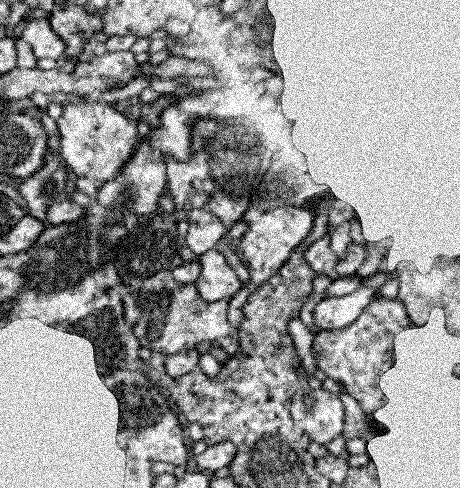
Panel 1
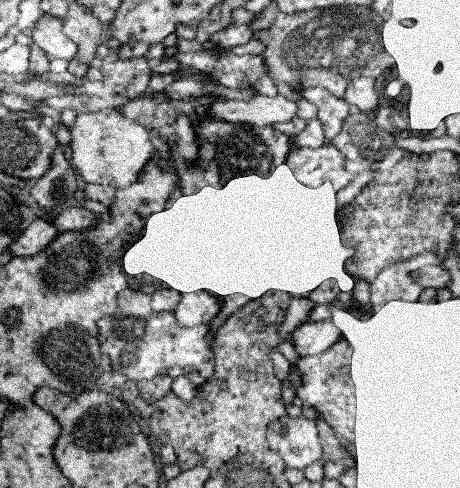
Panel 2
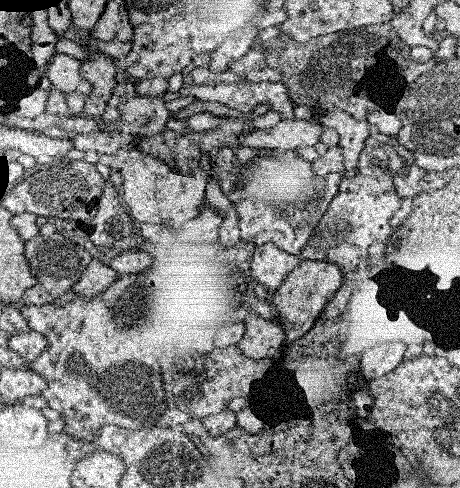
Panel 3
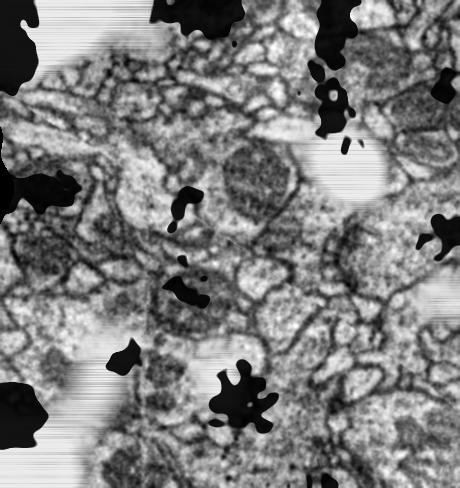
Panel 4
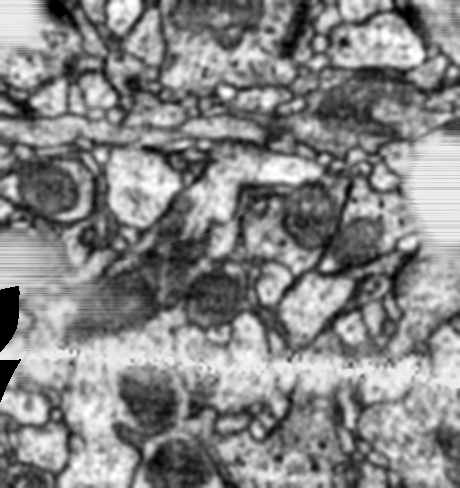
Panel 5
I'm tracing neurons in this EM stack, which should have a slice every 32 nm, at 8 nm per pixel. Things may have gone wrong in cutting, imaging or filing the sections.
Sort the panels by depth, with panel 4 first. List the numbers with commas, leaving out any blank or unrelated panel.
4, 3, 2, 1, 5

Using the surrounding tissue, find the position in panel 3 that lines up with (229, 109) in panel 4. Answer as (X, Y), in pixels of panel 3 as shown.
(235, 117)

